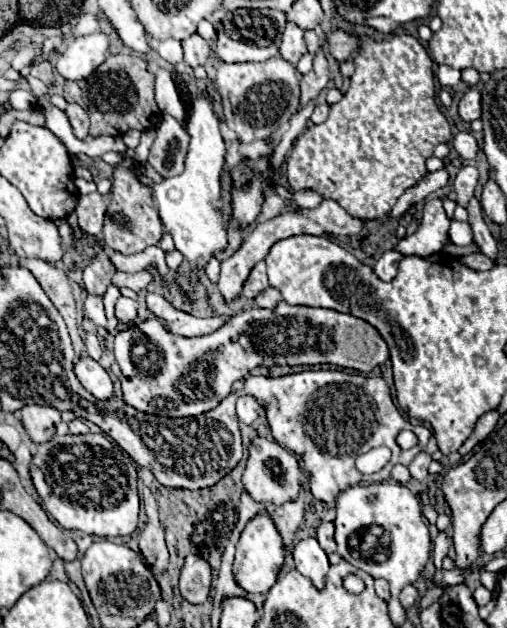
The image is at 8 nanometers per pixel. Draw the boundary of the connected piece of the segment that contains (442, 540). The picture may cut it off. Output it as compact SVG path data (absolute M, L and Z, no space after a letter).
M440 531L438 537L434 539L434 551L432 551L432 559L434 559L436 569L442 567L442 557L448 555L448 549L450 549L450 539L444 531Z

